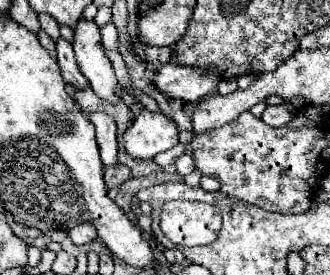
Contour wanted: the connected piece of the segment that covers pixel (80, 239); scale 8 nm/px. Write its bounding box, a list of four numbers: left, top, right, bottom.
[70,225,96,245]

